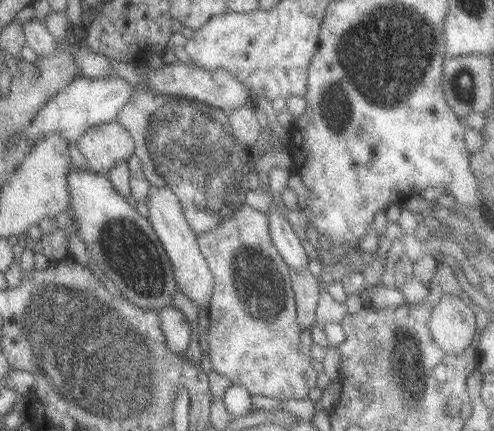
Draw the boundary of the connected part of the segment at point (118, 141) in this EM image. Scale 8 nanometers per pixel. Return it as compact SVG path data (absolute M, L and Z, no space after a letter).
M114 120L88 128L75 146L84 160L84 170L105 175L118 162L127 161L133 143L128 132Z

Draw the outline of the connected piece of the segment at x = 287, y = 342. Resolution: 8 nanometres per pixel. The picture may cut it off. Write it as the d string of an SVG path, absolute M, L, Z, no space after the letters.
M245 204L240 205L237 210L232 210L225 215L223 221L218 223L218 226L213 227L207 232L197 233L196 243L213 277L212 293L206 308L209 327L209 333L206 334L209 348L207 356L209 356L211 370L214 370L217 374L223 374L229 380L229 384L245 388L245 391L250 396L264 396L277 402L286 399L301 400L305 398L308 392L316 386L315 378L319 369L313 366L314 357L305 358L299 353L297 344L299 336L301 336L301 330L296 321L296 308L294 307L294 298L290 287L290 272L270 241L266 214L256 209L251 209Z

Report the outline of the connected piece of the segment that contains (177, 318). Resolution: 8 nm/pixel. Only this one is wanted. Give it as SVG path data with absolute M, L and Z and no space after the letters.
M173 306L158 310L158 323L167 350L181 355L189 342L190 324L183 314Z

